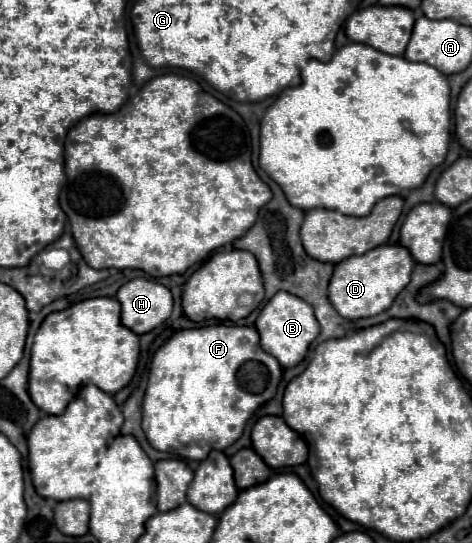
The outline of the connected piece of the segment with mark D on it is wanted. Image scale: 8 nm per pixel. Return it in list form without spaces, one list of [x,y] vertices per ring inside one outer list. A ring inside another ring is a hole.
[[[381,245],[367,251],[365,255],[353,255],[335,265],[329,283],[329,301],[335,311],[345,319],[379,315],[381,311],[391,307],[401,289],[407,287],[413,265],[415,261],[411,259],[411,253],[401,245]]]

